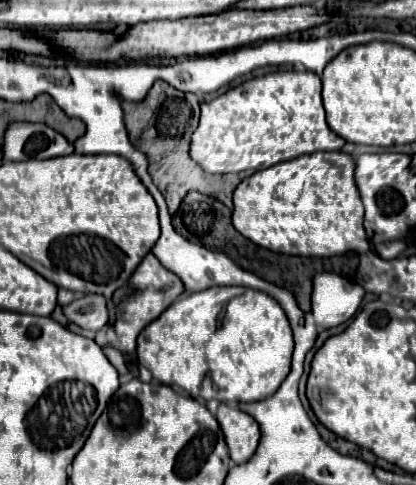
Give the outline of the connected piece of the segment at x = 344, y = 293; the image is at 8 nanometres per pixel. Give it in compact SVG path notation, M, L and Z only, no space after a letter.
M316 274L312 280L312 316L318 330L334 328L350 320L360 308L364 288L338 274Z

